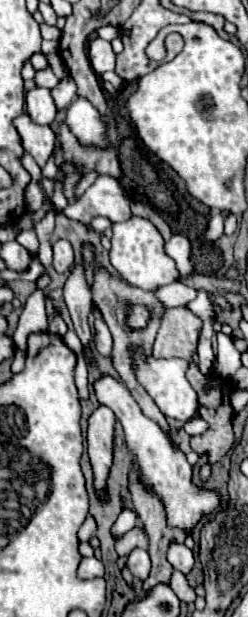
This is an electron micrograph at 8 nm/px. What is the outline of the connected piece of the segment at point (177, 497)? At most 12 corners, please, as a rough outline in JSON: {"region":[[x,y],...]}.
{"region":[[120,380],[98,400],[120,420],[140,480],[164,504],[168,526],[190,536],[222,504],[192,482],[194,468]]}

